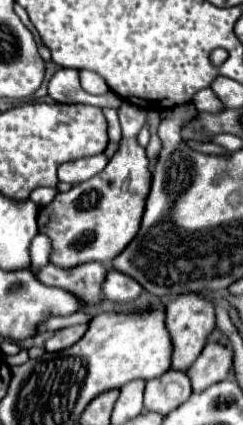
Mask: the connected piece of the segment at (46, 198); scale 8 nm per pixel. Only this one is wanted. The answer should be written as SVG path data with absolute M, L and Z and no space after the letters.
M36 188L30 194L30 200L36 202L38 206L46 206L46 204L50 204L56 198L56 194L60 194L58 188Z

